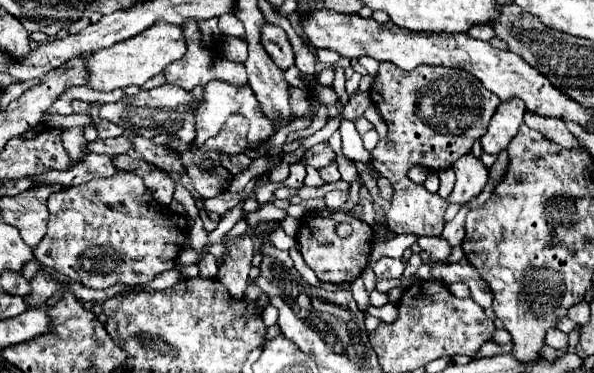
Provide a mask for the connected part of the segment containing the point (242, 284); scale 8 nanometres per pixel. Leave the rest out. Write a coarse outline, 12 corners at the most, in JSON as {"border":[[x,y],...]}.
{"border":[[252,239],[230,245],[216,277],[234,299],[244,295]]}

